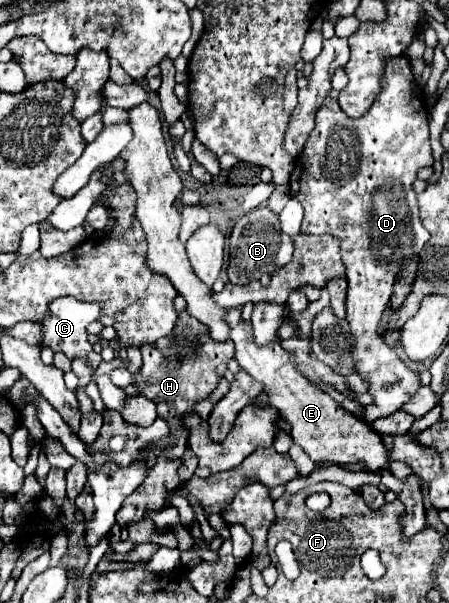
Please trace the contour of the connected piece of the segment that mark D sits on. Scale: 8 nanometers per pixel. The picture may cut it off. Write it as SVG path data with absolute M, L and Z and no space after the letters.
M395 56L389 58L389 66L383 68L383 80L381 80L381 92L361 118L347 118L347 114L339 108L339 102L329 98L321 104L315 128L311 130L311 136L307 138L307 144L303 148L303 156L295 160L295 170L291 172L291 184L289 194L291 198L299 200L305 208L305 218L301 232L311 236L335 236L341 242L341 252L349 254L349 262L345 264L345 278L347 278L347 322L355 336L355 348L353 348L353 370L363 378L367 384L367 394L371 394L373 402L365 406L363 420L367 424L373 424L379 418L385 418L397 410L415 394L419 388L419 376L411 372L397 356L395 350L385 346L381 332L377 330L379 320L383 318L383 312L389 304L391 290L395 276L401 268L405 268L425 242L429 240L429 232L423 228L419 220L419 208L417 198L413 190L413 182L417 178L417 170L423 166L433 166L431 146L429 146L429 120L427 120L427 108L421 100L419 106L419 88L411 74L409 58Z

